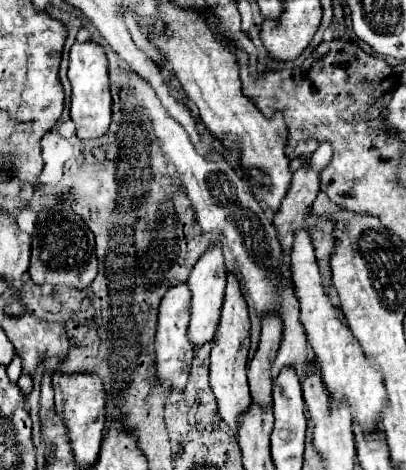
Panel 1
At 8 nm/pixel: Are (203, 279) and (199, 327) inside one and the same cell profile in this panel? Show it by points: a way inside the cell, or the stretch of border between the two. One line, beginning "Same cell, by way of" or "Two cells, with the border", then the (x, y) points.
Same cell, by way of (201, 303)

